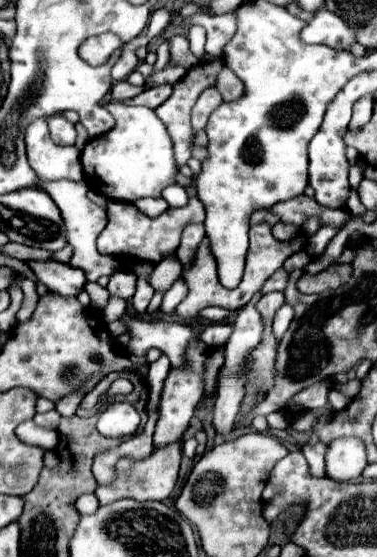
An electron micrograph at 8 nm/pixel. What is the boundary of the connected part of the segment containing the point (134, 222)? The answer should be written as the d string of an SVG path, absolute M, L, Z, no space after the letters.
M197 197L189 199L189 205L177 207L177 209L167 209L159 217L151 219L143 215L133 203L123 203L123 201L111 201L107 207L109 223L99 235L99 251L113 255L113 257L129 257L135 261L149 261L149 263L159 263L163 257L173 255L179 247L181 241L181 231L189 223L203 223L205 219L205 207Z

